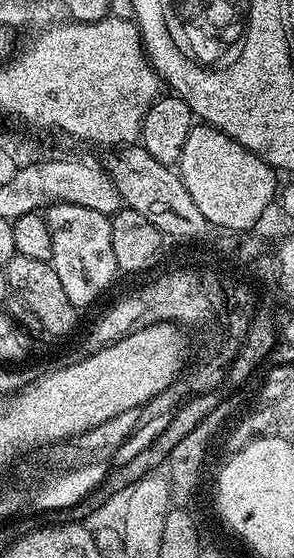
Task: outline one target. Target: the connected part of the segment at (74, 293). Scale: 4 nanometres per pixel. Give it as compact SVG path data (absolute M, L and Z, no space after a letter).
M52 203L44 211L46 224L48 225L48 233L52 233L52 257L49 263L56 269L56 277L60 277L60 285L64 285L64 293L68 293L68 301L72 301L72 305L79 309L85 309L89 303L94 303L110 286L114 283L114 278L120 275L118 266L116 265L116 253L112 253L112 225L110 224L111 216L104 213L96 213L96 209L84 209L84 205L72 205L71 203Z

